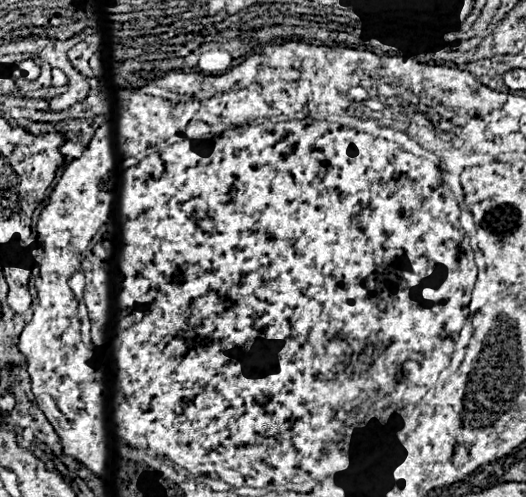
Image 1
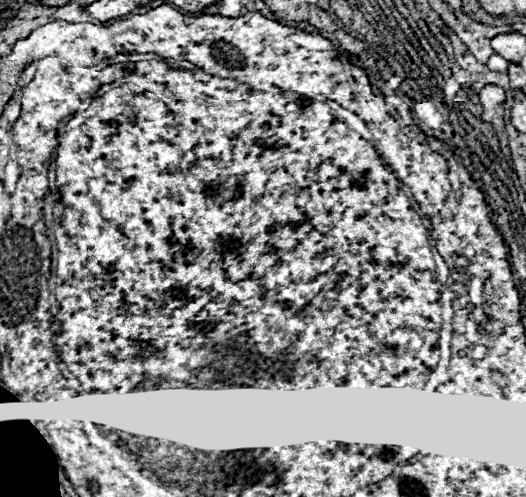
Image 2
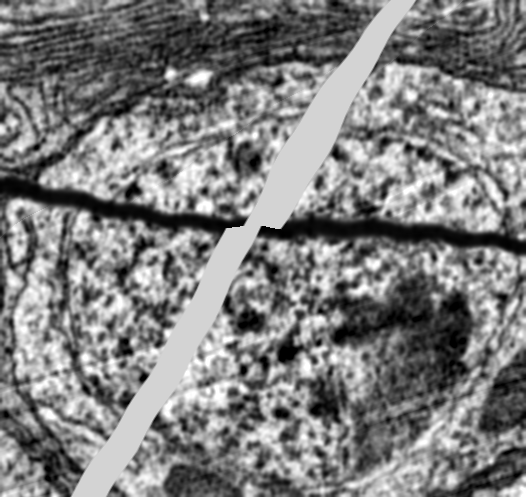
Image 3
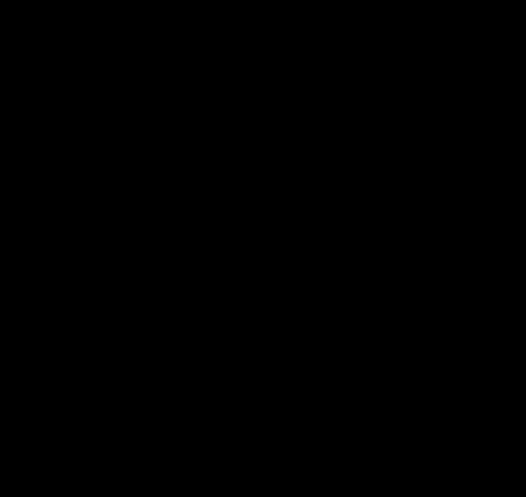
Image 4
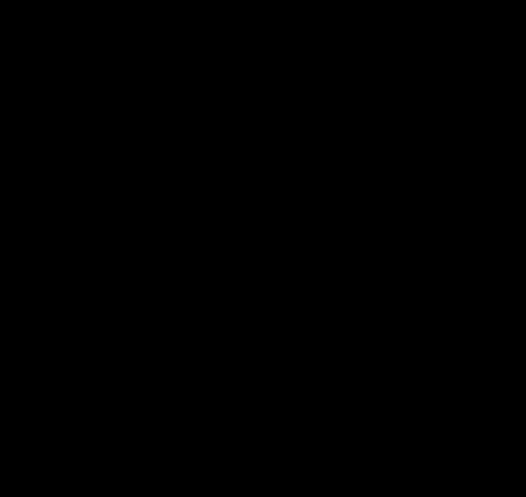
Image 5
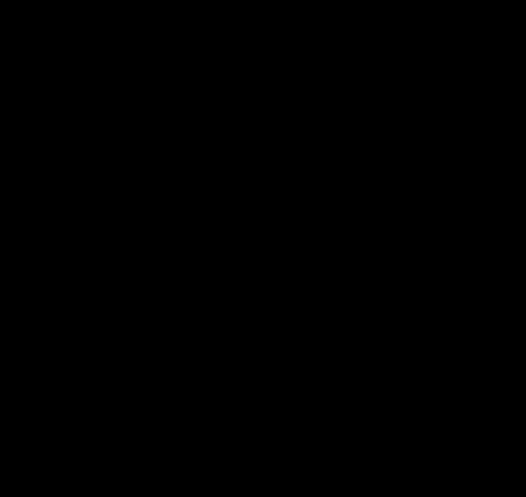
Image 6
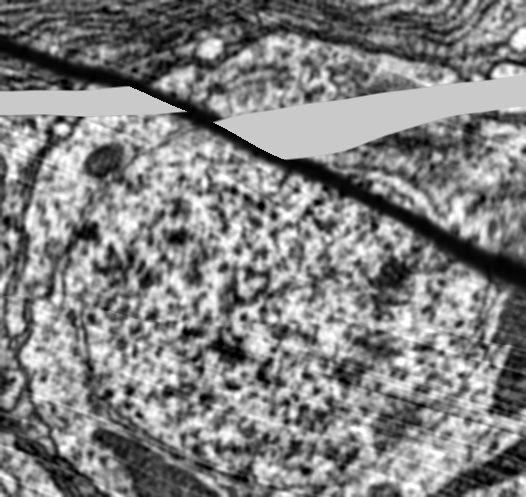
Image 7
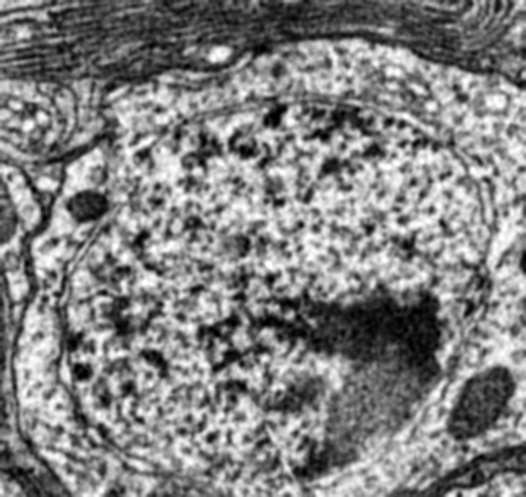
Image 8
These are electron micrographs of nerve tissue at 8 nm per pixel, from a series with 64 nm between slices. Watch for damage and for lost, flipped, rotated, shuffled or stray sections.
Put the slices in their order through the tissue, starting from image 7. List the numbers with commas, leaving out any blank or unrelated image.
7, 1, 2, 3, 8

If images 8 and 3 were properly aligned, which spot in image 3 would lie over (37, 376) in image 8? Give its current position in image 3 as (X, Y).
(38, 333)

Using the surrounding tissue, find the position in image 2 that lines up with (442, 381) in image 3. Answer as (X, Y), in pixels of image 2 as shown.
(212, 489)

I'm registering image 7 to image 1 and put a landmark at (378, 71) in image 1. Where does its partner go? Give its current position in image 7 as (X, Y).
(368, 68)

